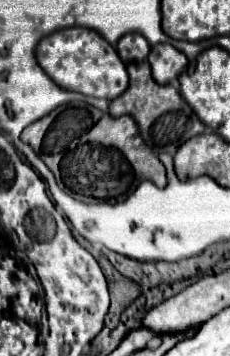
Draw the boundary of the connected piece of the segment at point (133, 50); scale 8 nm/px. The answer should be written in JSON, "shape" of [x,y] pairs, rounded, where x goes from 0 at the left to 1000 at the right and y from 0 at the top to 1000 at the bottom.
{"shape":[[[548,93],[504,121],[504,138],[513,138],[513,154],[530,160],[539,177],[557,177],[557,171],[617,171],[652,149],[652,126],[609,93]]]}

